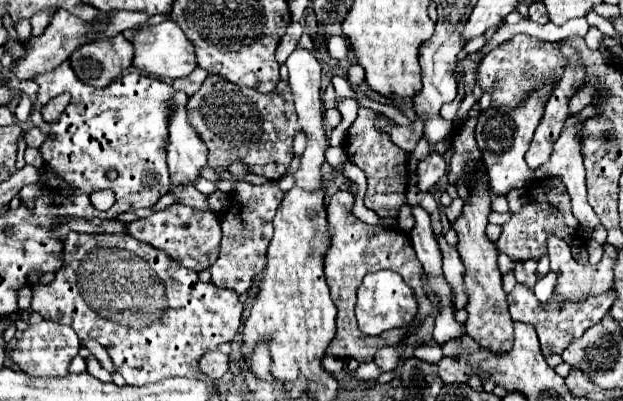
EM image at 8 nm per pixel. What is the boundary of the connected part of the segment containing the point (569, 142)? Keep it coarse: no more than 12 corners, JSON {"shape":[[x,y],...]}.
{"shape":[[581,124],[565,128],[535,176],[561,178],[575,218],[593,230],[599,216],[587,204]]}

